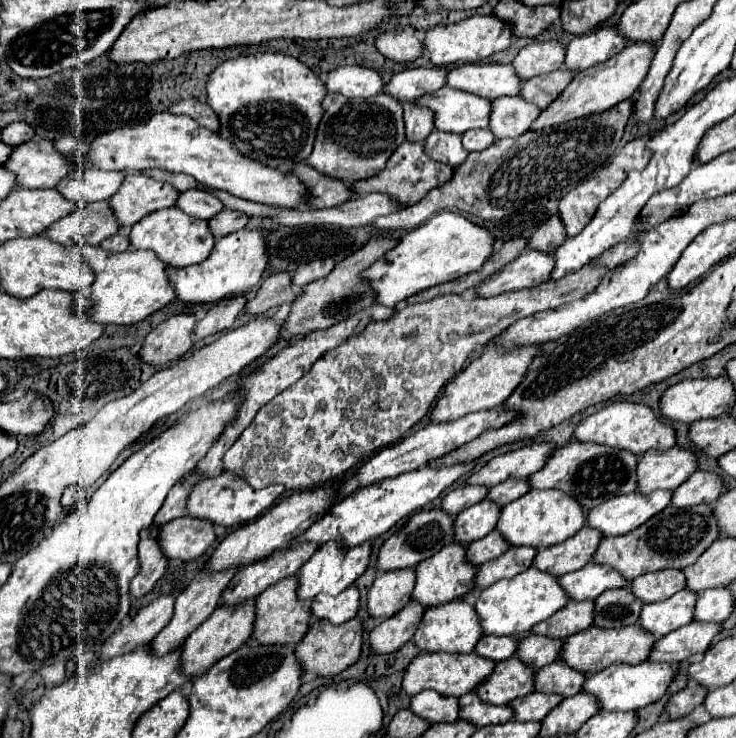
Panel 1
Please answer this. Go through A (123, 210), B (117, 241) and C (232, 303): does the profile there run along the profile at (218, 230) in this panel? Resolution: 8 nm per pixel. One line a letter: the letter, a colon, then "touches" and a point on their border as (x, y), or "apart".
A: apart
B: apart
C: apart

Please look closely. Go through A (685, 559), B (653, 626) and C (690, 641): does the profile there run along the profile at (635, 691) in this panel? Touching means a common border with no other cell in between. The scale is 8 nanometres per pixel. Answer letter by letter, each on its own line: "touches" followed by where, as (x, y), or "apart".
A: apart
B: apart
C: touches (662, 662)

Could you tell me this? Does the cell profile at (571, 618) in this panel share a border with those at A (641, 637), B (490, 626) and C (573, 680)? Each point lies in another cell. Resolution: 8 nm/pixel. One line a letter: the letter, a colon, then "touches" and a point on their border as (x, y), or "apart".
A: touches (578, 631)
B: touches (549, 617)
C: apart

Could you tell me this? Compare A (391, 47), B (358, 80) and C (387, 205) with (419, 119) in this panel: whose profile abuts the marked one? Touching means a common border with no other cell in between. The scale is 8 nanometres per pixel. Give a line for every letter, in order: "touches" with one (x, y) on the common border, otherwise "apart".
A: apart
B: apart
C: apart

